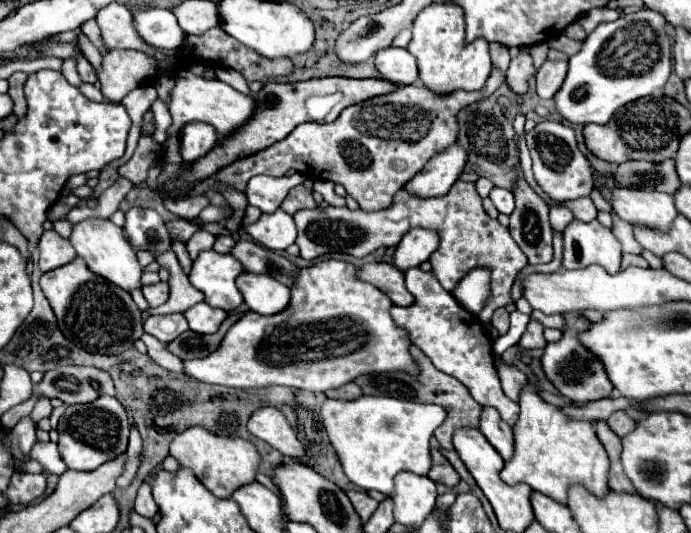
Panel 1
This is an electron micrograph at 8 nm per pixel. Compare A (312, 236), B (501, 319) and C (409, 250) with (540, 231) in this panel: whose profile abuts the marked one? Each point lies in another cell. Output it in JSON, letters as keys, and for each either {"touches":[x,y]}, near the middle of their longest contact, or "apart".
{"A":{"touches":[517,245]},"B":"apart","C":"apart"}

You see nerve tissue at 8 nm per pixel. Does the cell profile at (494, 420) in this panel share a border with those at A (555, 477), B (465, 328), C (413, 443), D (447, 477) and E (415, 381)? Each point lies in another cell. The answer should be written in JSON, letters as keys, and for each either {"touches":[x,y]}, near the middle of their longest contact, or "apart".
{"A":{"touches":[513,445]},"B":{"touches":[499,415]},"C":"apart","D":"apart","E":{"touches":[479,416]}}

